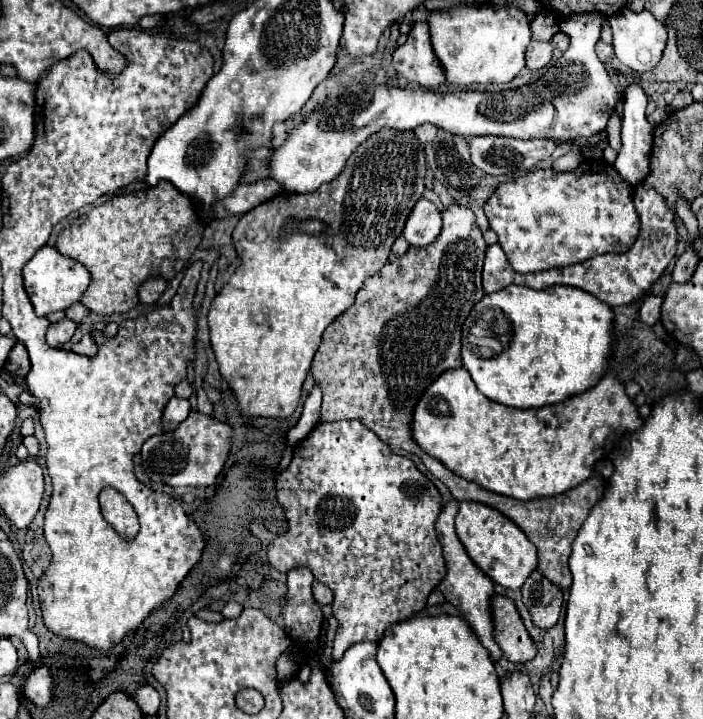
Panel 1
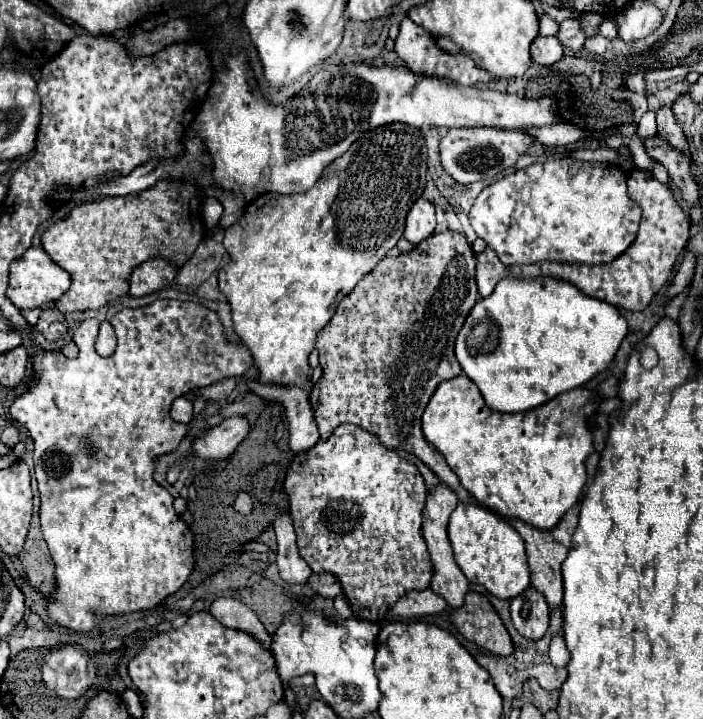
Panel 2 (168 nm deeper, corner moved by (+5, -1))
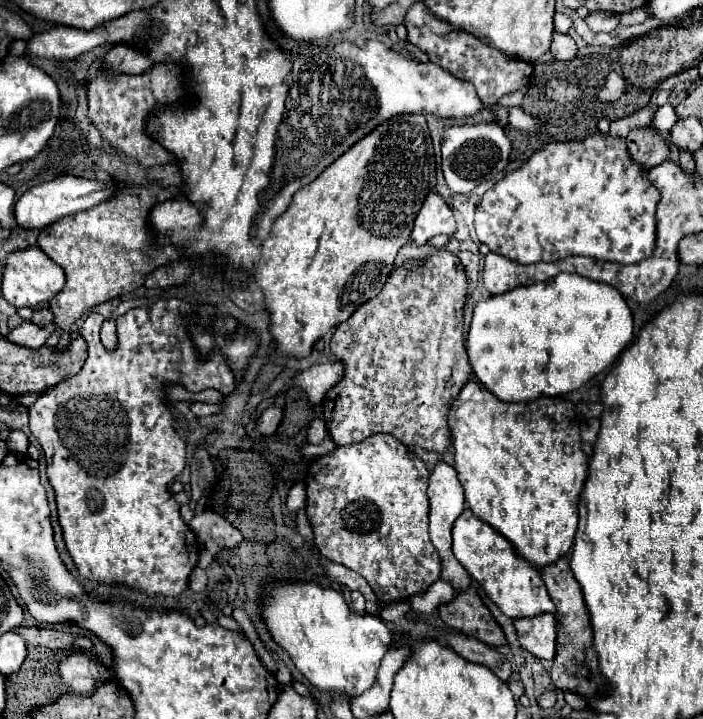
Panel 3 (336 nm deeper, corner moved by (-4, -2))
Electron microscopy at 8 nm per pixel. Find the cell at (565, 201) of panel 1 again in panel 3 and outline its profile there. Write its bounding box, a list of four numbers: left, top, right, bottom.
[475,134,661,264]

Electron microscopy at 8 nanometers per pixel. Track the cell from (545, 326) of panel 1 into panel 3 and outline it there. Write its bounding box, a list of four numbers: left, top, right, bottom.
[467,274,633,402]

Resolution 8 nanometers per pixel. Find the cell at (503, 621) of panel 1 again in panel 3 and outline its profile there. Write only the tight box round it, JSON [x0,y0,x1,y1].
[437,586,507,646]

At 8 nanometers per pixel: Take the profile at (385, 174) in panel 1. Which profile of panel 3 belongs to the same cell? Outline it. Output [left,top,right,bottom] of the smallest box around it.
[253,114,437,356]

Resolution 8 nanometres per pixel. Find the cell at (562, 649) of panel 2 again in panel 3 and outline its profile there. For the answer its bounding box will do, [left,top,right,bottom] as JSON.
[453,510,556,618]

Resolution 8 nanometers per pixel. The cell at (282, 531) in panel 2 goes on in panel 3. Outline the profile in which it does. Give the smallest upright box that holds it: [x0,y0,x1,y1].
[287,480,305,512]

